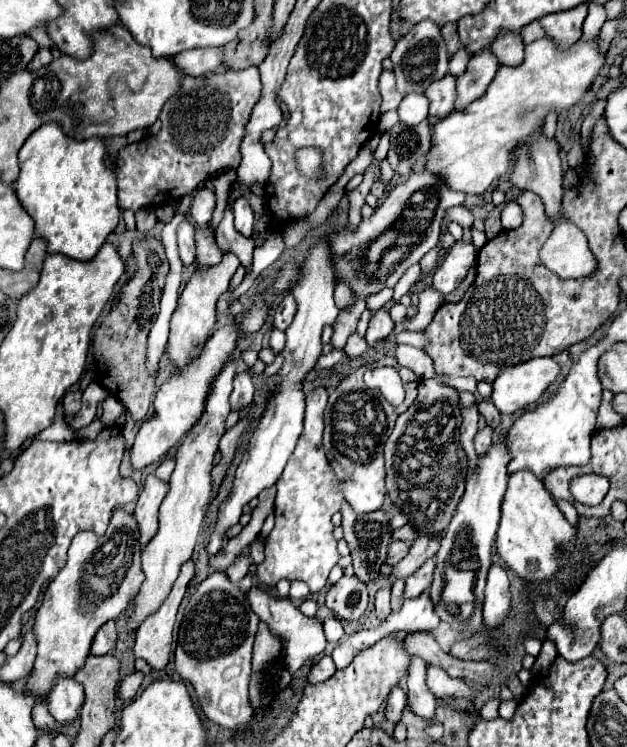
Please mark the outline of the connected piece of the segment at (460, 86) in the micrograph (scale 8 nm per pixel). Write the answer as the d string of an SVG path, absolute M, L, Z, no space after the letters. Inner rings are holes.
M488 48L470 58L466 72L456 78L456 110L464 110L486 92L498 66L498 58Z

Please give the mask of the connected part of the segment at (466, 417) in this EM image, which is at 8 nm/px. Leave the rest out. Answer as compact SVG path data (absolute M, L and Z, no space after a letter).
M470 406L470 408L462 408L462 426L460 426L460 442L462 442L462 446L464 446L464 450L466 450L466 454L468 454L468 460L470 460L470 470L474 468L474 464L476 464L476 452L474 452L474 444L472 444L472 436L476 434L476 430L478 430L478 418L480 418L480 414L478 414L478 408L476 406Z

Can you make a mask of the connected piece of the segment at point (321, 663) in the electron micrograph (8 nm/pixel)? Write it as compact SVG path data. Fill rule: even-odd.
M324 656L324 658L320 658L318 662L312 664L312 668L310 668L310 672L308 672L308 682L310 682L310 684L324 682L324 680L328 680L330 676L334 676L334 672L336 672L336 666L334 666L332 658L330 658L330 656Z

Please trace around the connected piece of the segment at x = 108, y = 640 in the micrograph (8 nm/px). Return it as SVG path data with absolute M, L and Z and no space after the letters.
M108 620L108 624L104 624L104 628L100 628L100 632L96 632L96 636L94 636L92 654L104 656L104 654L112 652L114 646L116 646L116 624L114 624L114 620Z

